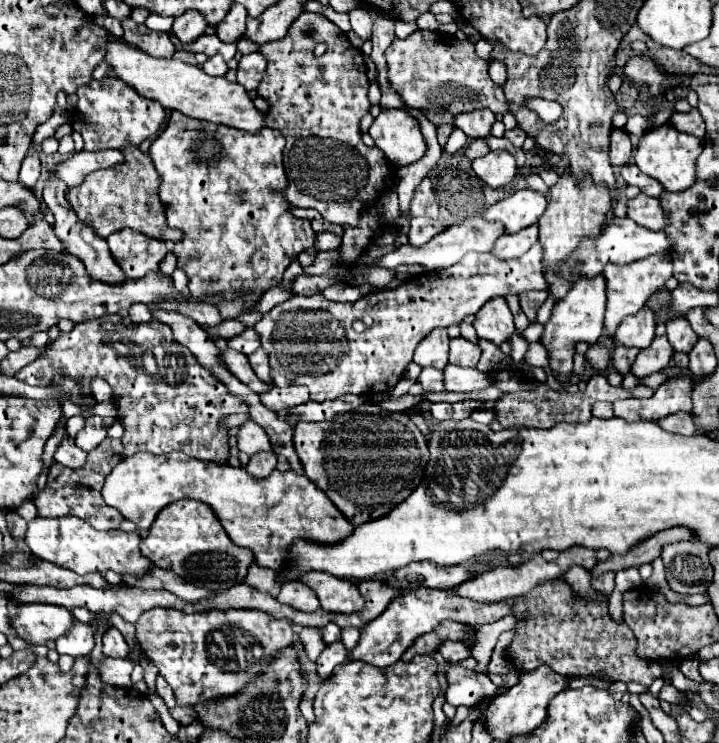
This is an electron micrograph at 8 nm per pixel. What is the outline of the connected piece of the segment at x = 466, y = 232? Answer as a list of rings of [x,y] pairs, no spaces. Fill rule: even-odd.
[[[480,216],[474,218],[466,218],[462,224],[458,226],[450,226],[444,232],[436,234],[430,242],[426,242],[426,246],[414,248],[414,246],[400,246],[396,252],[384,254],[380,260],[380,266],[384,268],[396,268],[400,264],[420,264],[426,266],[428,270],[442,270],[446,266],[452,266],[454,262],[460,262],[464,258],[464,254],[468,252],[490,252],[494,242],[504,234],[502,230],[502,222],[488,222]]]

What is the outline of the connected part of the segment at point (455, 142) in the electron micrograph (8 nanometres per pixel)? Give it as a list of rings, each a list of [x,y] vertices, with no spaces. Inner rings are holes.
[[[455,127],[451,136],[449,137],[449,142],[446,144],[446,152],[454,152],[454,150],[450,150],[450,146],[466,146],[467,136],[462,132],[459,128]]]

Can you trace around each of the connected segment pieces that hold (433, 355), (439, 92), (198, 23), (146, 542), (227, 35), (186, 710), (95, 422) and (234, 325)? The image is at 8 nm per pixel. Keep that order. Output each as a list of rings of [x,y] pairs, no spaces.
[[[434,330],[434,334],[428,334],[414,352],[414,362],[422,368],[434,366],[438,370],[444,370],[448,364],[448,332],[446,330]]]
[[[416,30],[408,38],[394,38],[384,52],[388,64],[388,82],[406,106],[434,112],[452,114],[454,118],[462,112],[488,108],[492,112],[506,114],[508,102],[498,84],[488,76],[488,62],[478,58],[470,40],[458,40],[456,36]]]
[[[188,10],[182,16],[174,18],[174,26],[172,26],[172,34],[182,42],[182,44],[190,44],[196,42],[198,36],[204,34],[206,28],[206,20],[202,18],[202,14],[198,14],[196,10]]]
[[[178,500],[166,506],[142,540],[140,550],[154,566],[172,570],[186,582],[210,592],[222,592],[244,582],[248,566],[254,562],[252,550],[236,546],[210,506],[198,500]]]
[[[232,4],[226,18],[216,26],[216,36],[222,38],[222,42],[238,42],[246,32],[246,18],[244,6]]]
[[[174,706],[174,708],[170,708],[170,716],[184,726],[188,726],[192,720],[196,720],[192,706]]]
[[[100,416],[86,418],[84,428],[76,434],[76,446],[90,452],[106,438],[106,422]]]
[[[226,320],[226,322],[220,322],[218,326],[202,326],[206,330],[206,334],[210,334],[212,338],[224,338],[224,340],[230,340],[234,338],[236,334],[244,332],[248,326],[238,322],[238,320]]]

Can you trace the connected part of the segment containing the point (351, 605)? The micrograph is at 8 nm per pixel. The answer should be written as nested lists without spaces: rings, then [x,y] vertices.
[[[306,572],[298,576],[298,580],[318,594],[320,608],[328,612],[358,612],[364,606],[358,588],[348,580],[340,580],[326,572]]]

